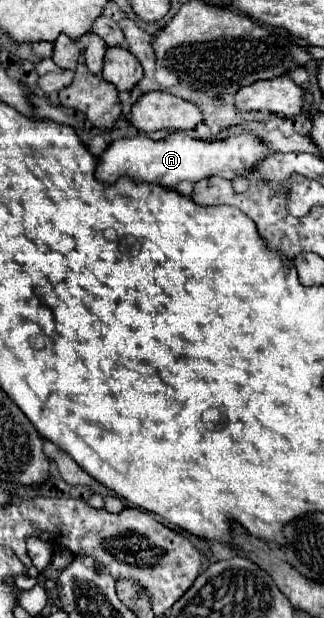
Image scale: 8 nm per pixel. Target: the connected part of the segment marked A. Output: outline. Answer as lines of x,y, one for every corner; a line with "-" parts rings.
181,132
169,134
165,140
151,140
147,136
133,136
133,138
121,138
109,144
109,148
99,156
99,168
97,178
111,182
119,176
131,176
139,182
157,182
167,188
175,188
179,182
199,182
203,178
219,176
219,178
235,178
235,176
251,176
255,172
255,166
261,164
265,156
277,154
271,150
259,136
255,134
239,134
229,136
219,142
203,142
189,138

